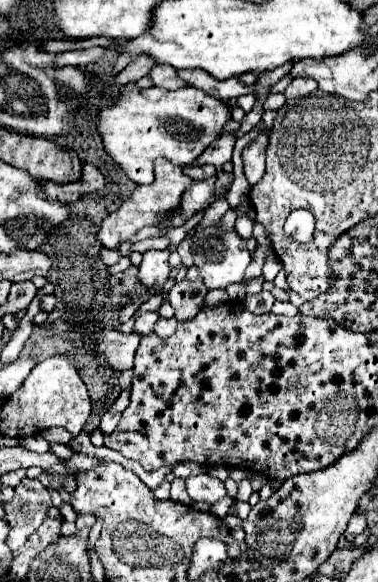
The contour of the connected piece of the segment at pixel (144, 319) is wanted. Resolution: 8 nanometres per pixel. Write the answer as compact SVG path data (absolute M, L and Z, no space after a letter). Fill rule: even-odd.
M142 312L142 314L136 318L136 322L134 322L134 330L136 330L140 336L146 336L146 334L152 332L152 328L154 328L154 324L156 324L158 318L160 318L158 312Z

